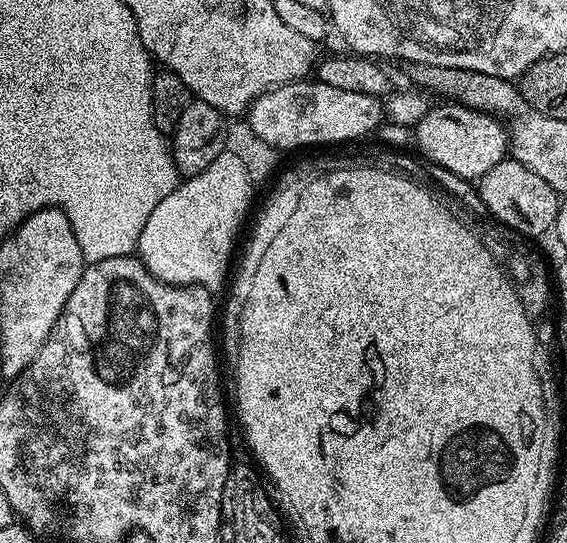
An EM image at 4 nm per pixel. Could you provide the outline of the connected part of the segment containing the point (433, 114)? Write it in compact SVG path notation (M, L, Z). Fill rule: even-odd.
M459 101L450 102L441 107L429 106L428 112L414 126L414 147L429 164L449 170L462 179L478 181L509 154L509 128L494 114L476 111Z

